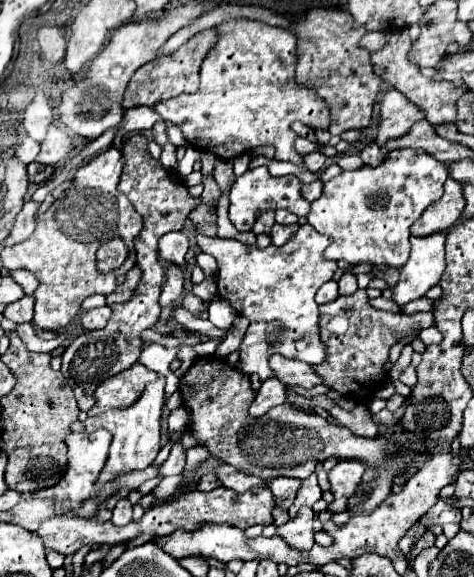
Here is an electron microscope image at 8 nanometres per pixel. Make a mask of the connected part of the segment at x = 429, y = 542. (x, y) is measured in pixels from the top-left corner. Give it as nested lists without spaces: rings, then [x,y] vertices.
[[[426,530],[423,536],[418,540],[416,545],[413,547],[413,551],[411,551],[411,555],[409,555],[409,561],[420,553],[423,549],[427,547],[431,547],[435,543],[436,536],[432,534],[429,530]]]

